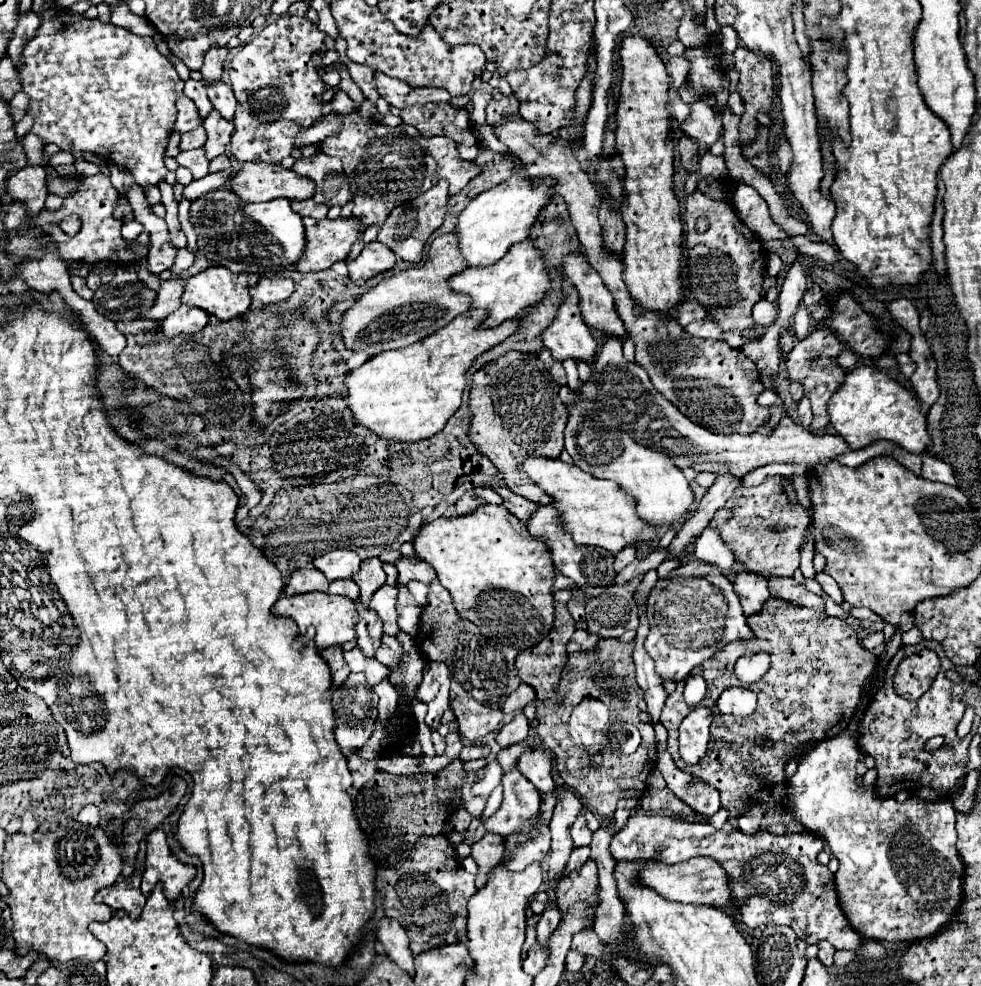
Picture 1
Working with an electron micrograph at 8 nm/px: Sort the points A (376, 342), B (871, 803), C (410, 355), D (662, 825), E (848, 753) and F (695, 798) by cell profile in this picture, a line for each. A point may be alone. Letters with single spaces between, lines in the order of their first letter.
A
B E
C
D
F

